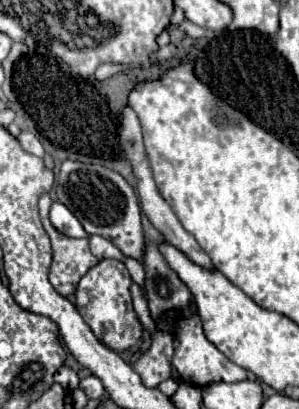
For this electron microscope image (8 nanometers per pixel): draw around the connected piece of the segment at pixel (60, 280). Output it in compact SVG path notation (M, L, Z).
M48 193L40 197L40 219L42 225L52 241L52 267L50 267L50 283L56 287L58 293L70 295L76 291L76 285L80 277L98 263L98 257L92 255L88 237L84 239L72 239L62 233L58 233L52 223L48 221L48 211L50 211L52 199Z

